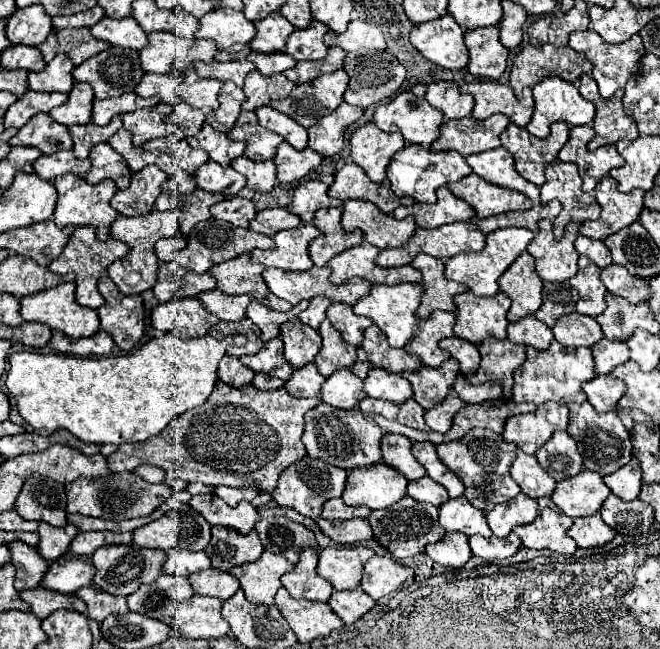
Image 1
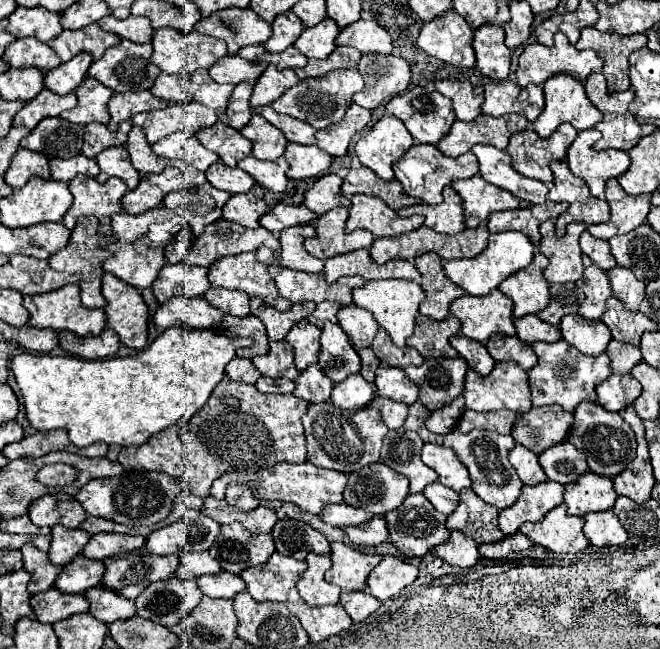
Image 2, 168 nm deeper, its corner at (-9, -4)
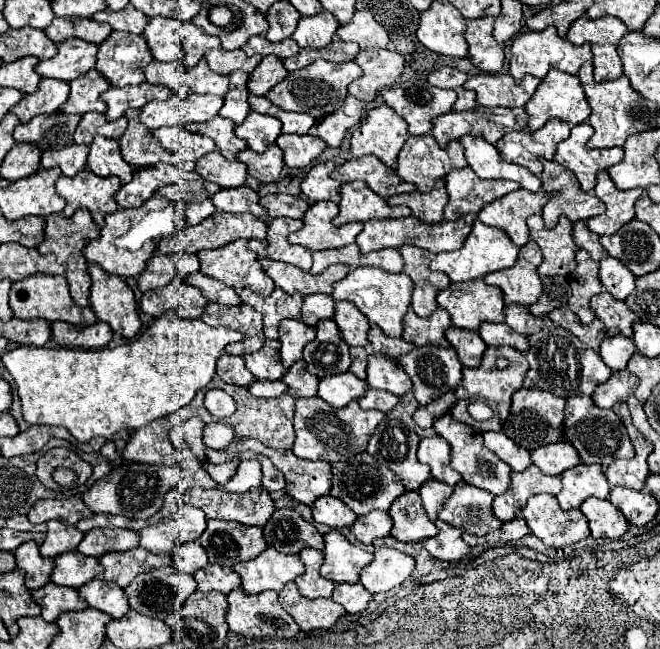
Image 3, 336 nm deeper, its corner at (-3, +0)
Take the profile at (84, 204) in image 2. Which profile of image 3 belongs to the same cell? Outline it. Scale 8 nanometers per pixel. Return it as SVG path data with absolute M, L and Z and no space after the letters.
M84 169L74 177L62 175L56 181L56 191L66 199L66 217L70 217L76 209L86 207L90 209L94 223L102 227L104 215L118 211L114 195L120 189L120 185L122 183L118 177L98 177L90 169Z

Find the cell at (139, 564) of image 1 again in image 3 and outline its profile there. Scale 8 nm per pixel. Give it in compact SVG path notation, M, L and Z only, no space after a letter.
M142 547L130 549L130 551L118 551L118 553L106 553L104 559L100 559L100 565L104 567L104 573L100 575L106 581L118 583L122 589L130 585L130 581L144 571L160 569L164 565L172 563L170 553L152 553Z

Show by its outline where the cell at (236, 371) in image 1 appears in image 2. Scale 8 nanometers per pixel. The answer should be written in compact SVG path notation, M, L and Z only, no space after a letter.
M234 357L228 365L226 365L226 375L234 381L240 383L256 383L260 377L260 371L252 365L250 359L242 359L242 357Z

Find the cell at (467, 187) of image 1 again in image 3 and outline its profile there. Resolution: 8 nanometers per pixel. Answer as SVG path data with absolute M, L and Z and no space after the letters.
M470 167L448 173L446 177L448 205L444 207L444 217L456 221L468 213L478 213L484 205L516 191L520 185L504 179L478 179Z

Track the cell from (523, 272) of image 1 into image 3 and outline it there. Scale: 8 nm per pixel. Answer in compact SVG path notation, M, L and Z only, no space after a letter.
M528 241L520 247L516 265L494 271L484 277L488 285L496 285L504 293L504 303L520 303L520 305L534 305L542 295L542 283L536 273L538 265L542 263L542 251L534 241Z

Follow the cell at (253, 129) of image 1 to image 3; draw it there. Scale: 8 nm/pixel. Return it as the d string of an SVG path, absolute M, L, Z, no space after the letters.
M250 111L244 123L236 127L236 135L244 139L252 151L258 151L258 153L266 151L276 141L280 131L282 131L282 125L276 117L254 113L254 111Z

